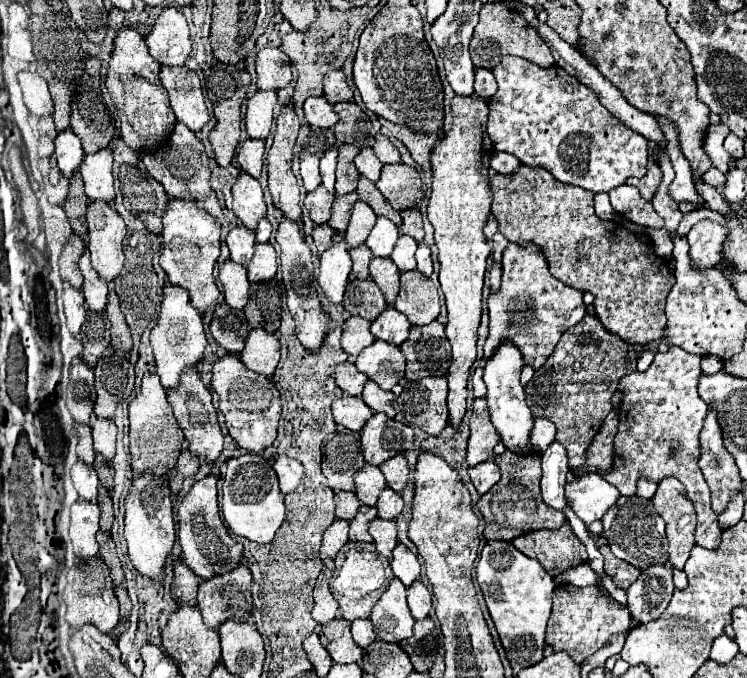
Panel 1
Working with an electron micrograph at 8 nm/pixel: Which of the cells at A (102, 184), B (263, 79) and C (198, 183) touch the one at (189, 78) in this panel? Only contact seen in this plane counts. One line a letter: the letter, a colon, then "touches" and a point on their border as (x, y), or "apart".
A: apart
B: apart
C: touches (186, 126)

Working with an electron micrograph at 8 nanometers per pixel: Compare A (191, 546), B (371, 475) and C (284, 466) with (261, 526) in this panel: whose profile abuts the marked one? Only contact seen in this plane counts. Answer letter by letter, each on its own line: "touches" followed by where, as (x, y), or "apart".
A: touches (223, 522)
B: apart
C: touches (277, 479)

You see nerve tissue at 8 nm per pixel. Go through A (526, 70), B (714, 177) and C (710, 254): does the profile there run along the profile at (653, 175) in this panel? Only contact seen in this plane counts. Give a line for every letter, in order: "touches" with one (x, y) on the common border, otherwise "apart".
A: touches (645, 172)
B: apart
C: apart

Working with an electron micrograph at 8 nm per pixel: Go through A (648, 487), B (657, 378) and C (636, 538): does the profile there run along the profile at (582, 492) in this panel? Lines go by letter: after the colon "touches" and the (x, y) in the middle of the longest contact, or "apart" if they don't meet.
A: apart
B: touches (611, 484)
C: touches (610, 507)

